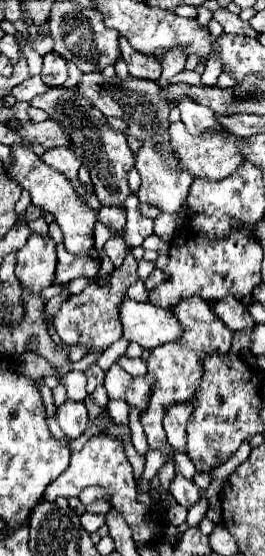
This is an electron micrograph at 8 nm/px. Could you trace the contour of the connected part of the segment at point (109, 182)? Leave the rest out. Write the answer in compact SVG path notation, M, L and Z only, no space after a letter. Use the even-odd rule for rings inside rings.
M54 86L48 92L36 96L30 104L34 108L46 110L52 116L52 120L58 120L60 126L68 132L68 136L72 140L72 150L76 154L80 154L80 160L90 168L94 194L98 196L98 200L104 206L118 206L124 210L126 208L124 200L132 194L132 190L128 186L128 170L134 166L134 156L132 156L132 150L128 148L126 136L110 130L104 124L104 116L98 110L94 110L90 106L90 102L86 98L82 98L76 88Z

